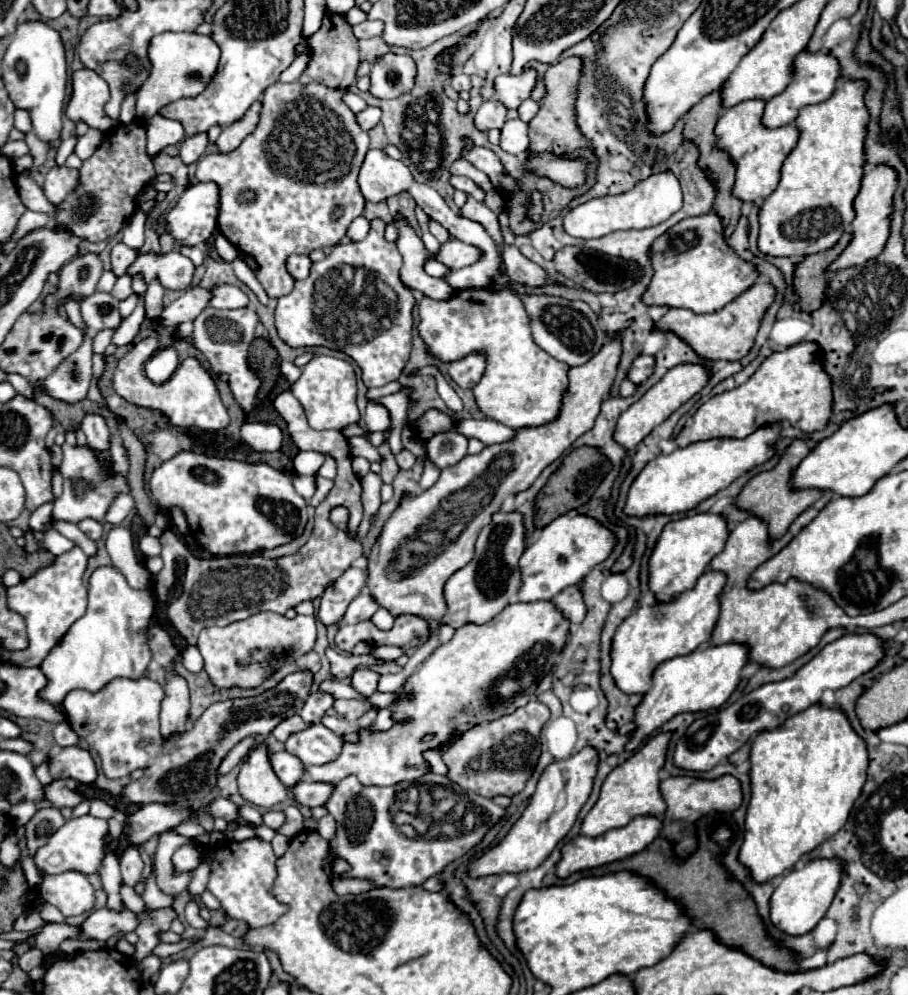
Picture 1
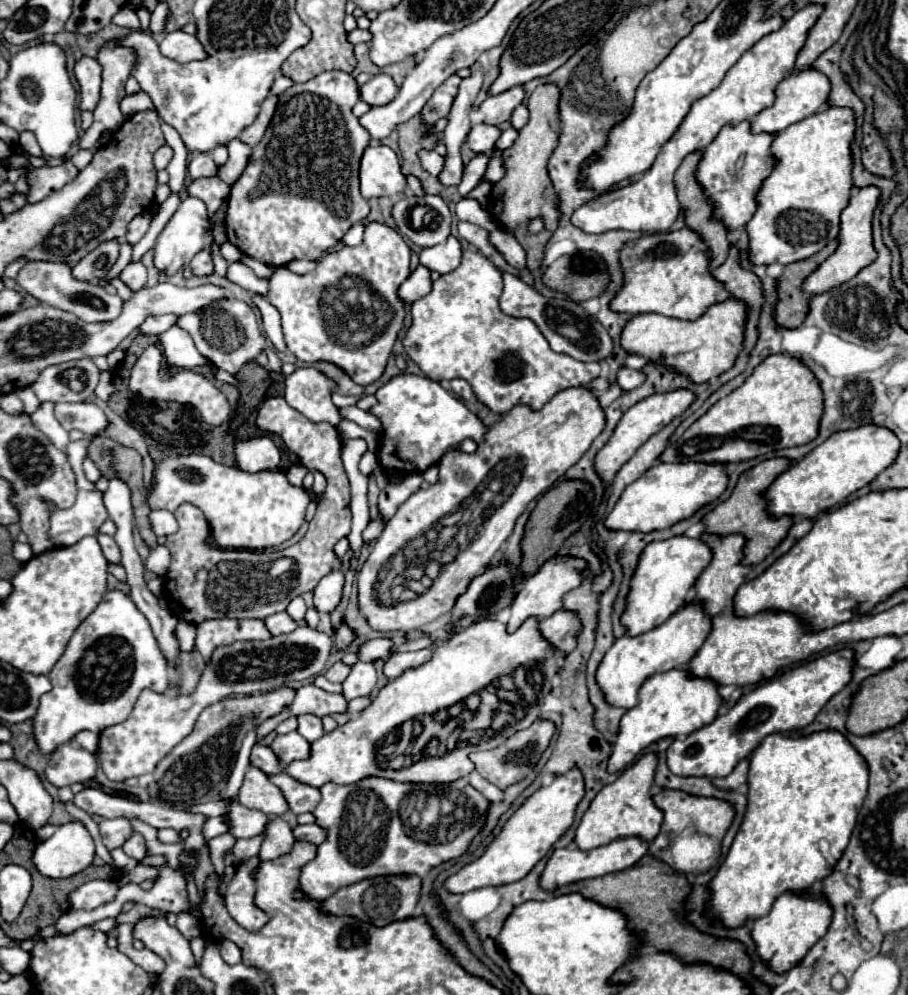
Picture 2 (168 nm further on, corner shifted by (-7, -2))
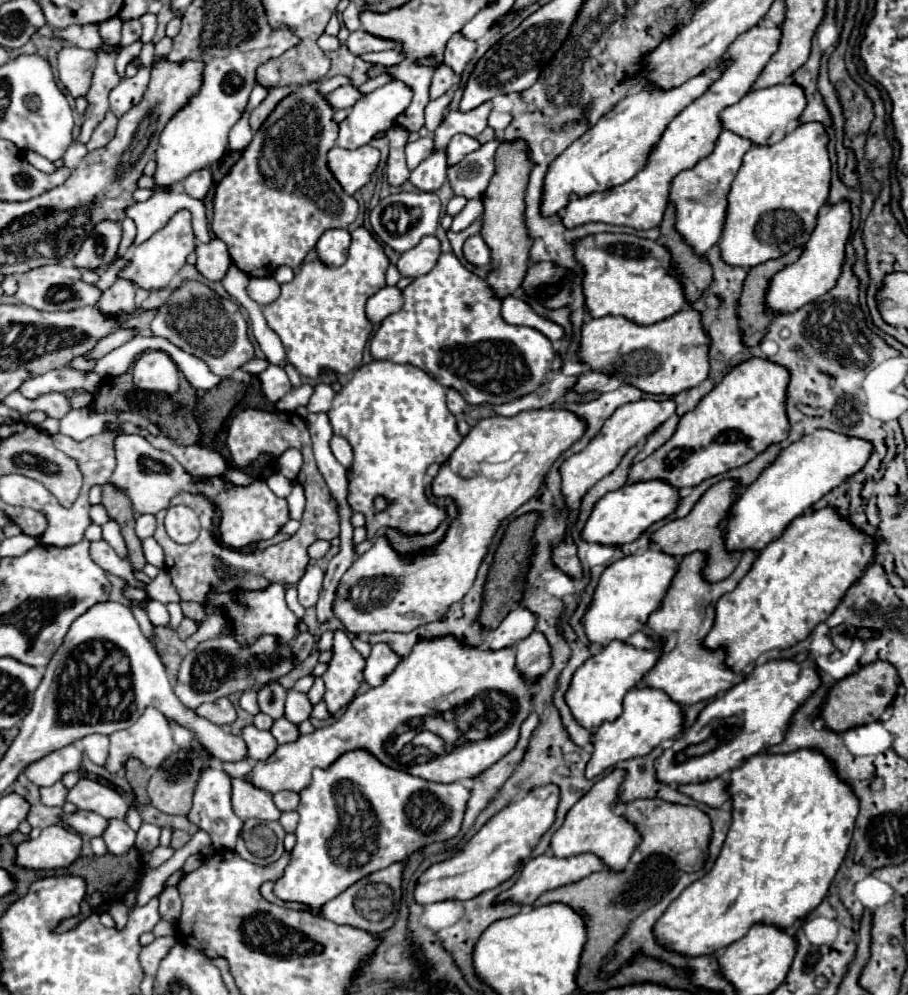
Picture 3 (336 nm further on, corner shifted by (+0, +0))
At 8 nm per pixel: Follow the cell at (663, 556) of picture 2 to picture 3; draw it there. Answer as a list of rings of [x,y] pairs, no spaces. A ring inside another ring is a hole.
[[[649,548],[643,554],[625,556],[609,564],[599,580],[593,604],[583,618],[587,638],[605,648],[613,640],[627,640],[631,634],[643,630],[647,618],[663,604],[663,594],[667,594],[675,570],[677,558],[659,548]]]

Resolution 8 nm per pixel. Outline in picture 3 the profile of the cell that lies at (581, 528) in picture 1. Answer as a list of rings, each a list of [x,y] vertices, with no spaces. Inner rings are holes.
[[[517,604],[517,608],[511,610],[503,618],[499,628],[495,628],[495,630],[483,628],[475,646],[487,646],[491,650],[499,650],[503,646],[513,646],[515,642],[527,638],[527,634],[531,634],[531,630],[535,630],[535,622],[537,622],[537,614],[527,610],[523,604]]]

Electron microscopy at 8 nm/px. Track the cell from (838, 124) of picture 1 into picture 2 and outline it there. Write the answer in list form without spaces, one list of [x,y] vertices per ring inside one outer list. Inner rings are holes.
[[[826,108],[774,136],[770,154],[776,158],[776,164],[770,176],[762,182],[756,202],[758,208],[752,220],[746,224],[748,232],[748,260],[754,266],[766,264],[792,264],[812,254],[820,252],[828,242],[838,236],[840,212],[846,208],[850,190],[852,190],[852,156],[850,144],[854,140],[854,114],[850,108]]]

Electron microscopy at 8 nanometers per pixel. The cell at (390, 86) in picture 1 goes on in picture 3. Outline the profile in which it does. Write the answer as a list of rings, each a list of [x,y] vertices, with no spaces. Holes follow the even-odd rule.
[[[347,84],[331,92],[331,102],[335,102],[335,108],[351,108],[361,96],[363,92],[359,92],[353,84]]]

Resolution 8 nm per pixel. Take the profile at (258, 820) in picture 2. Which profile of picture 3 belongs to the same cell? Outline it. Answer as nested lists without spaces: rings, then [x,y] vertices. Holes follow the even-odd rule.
[[[215,768],[203,770],[203,778],[199,778],[199,786],[195,788],[193,808],[187,816],[191,824],[195,824],[197,828],[205,830],[211,836],[217,850],[233,850],[239,838],[239,832],[243,828],[243,820],[231,808],[229,792],[231,792],[231,778],[225,772],[215,770]]]

